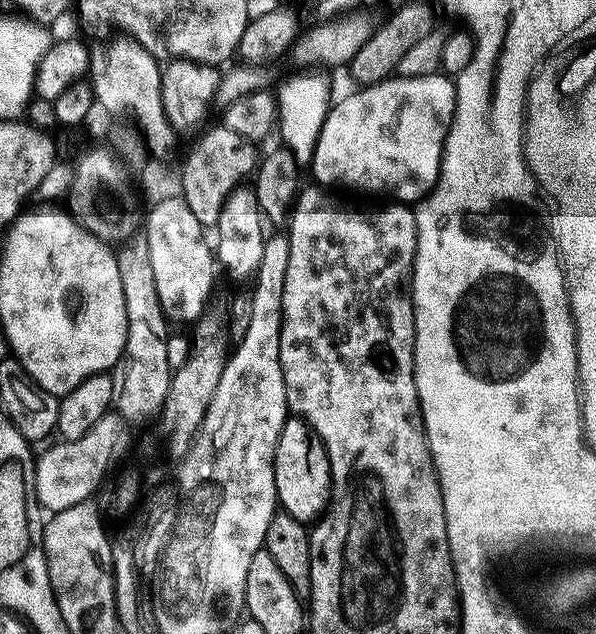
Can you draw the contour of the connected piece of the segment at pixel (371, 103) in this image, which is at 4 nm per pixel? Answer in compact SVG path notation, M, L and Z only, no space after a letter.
M444 73L389 77L380 83L361 86L352 96L331 104L310 164L312 175L316 178L313 180L333 188L357 187L360 191L392 195L388 197L405 205L419 204L435 187L440 176L440 158L444 155L444 142L455 112L456 85Z

